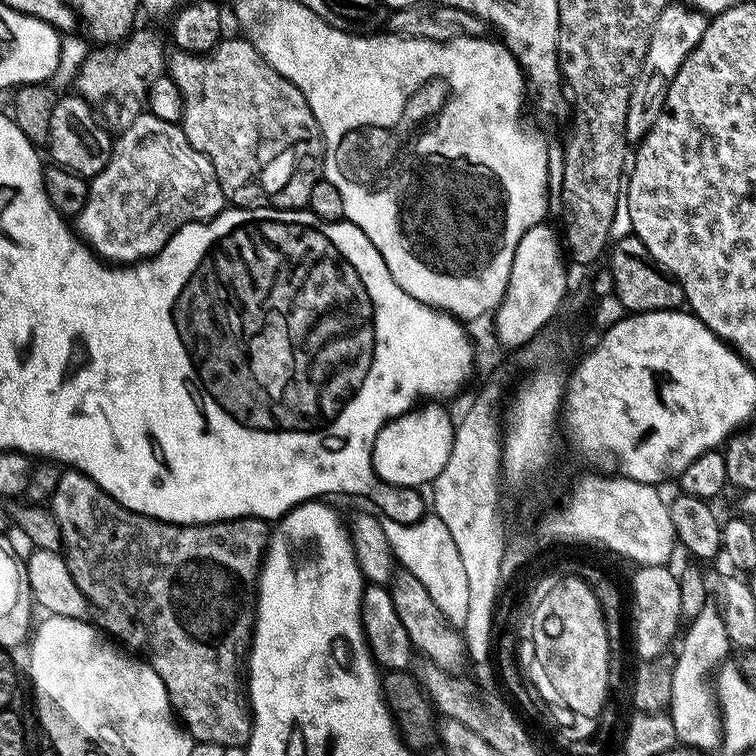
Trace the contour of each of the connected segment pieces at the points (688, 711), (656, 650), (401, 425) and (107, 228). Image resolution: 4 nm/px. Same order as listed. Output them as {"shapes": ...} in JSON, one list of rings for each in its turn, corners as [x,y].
{"shapes":[[[[706,607],[697,616],[691,617],[689,624],[692,625],[689,626],[688,633],[686,628],[679,637],[678,647],[674,652],[674,683],[670,685],[670,702],[666,709],[674,722],[679,743],[697,750],[700,754],[719,749],[724,739],[720,701],[716,698],[714,687],[714,673],[729,659],[730,645],[723,615],[717,609],[715,612],[714,608]]],[[[648,562],[640,566],[632,576],[632,604],[630,600],[630,644],[631,647],[632,644],[636,647],[640,660],[658,658],[673,647],[681,631],[681,610],[682,590],[679,575],[660,562]]],[[[428,402],[398,418],[389,420],[372,447],[372,465],[377,477],[400,488],[419,489],[431,485],[446,466],[454,442],[456,426],[451,424],[447,407],[440,402]]],[[[138,114],[134,122],[115,137],[104,169],[91,177],[86,206],[75,216],[74,228],[101,260],[113,266],[131,266],[160,253],[182,226],[207,222],[225,207],[224,191],[214,174],[214,166],[190,146],[184,129],[150,114]]]]}

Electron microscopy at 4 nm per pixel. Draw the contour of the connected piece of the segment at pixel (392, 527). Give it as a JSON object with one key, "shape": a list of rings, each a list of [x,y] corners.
{"shape":[[[428,514],[417,524],[384,520],[383,525],[395,563],[410,570],[414,578],[422,581],[422,586],[426,586],[430,598],[434,598],[438,610],[446,614],[451,624],[463,626],[466,614],[469,613],[469,581],[466,578],[465,567],[462,566],[461,555],[458,554],[458,545],[445,523],[436,515]]]}

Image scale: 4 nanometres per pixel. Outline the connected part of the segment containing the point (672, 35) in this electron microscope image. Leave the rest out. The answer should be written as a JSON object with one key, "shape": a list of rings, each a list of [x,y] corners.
{"shape":[[[670,2],[658,14],[658,22],[652,31],[650,46],[646,50],[646,58],[640,67],[638,78],[630,94],[630,106],[626,110],[626,138],[629,142],[639,142],[658,122],[664,111],[668,87],[674,82],[678,70],[686,62],[686,58],[696,49],[702,34],[706,34],[709,17],[698,9],[689,7],[684,2]]]}

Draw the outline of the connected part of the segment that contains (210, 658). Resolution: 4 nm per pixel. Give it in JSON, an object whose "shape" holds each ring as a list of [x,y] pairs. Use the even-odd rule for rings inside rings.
{"shape":[[[75,470],[61,471],[60,481],[50,501],[50,511],[61,528],[64,561],[68,564],[78,590],[82,590],[82,594],[88,599],[94,616],[96,612],[95,623],[102,626],[109,637],[115,638],[125,649],[131,650],[144,663],[149,664],[158,674],[158,678],[162,678],[172,710],[193,741],[214,742],[225,749],[244,748],[252,733],[252,710],[246,687],[246,661],[248,650],[252,646],[252,628],[256,624],[256,585],[260,583],[260,565],[263,564],[264,553],[268,550],[269,521],[243,516],[240,520],[215,520],[212,524],[167,524],[165,520],[155,520],[122,506],[89,476]]]}

